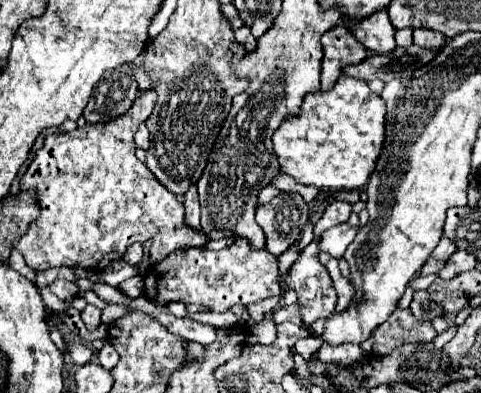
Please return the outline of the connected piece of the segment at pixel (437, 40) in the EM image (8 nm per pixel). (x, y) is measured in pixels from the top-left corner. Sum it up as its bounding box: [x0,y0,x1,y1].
[414,29,446,51]

